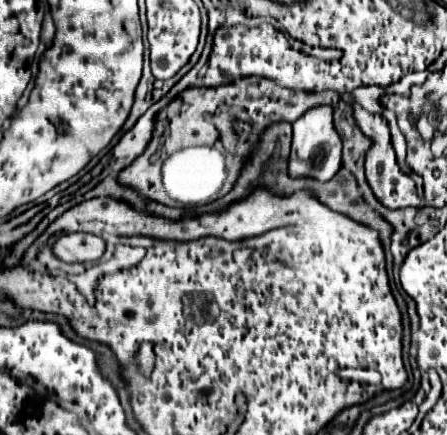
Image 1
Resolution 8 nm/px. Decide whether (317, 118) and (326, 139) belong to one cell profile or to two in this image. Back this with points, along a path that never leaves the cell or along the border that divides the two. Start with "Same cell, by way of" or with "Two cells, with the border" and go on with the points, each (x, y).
Same cell, by way of (322, 136)

